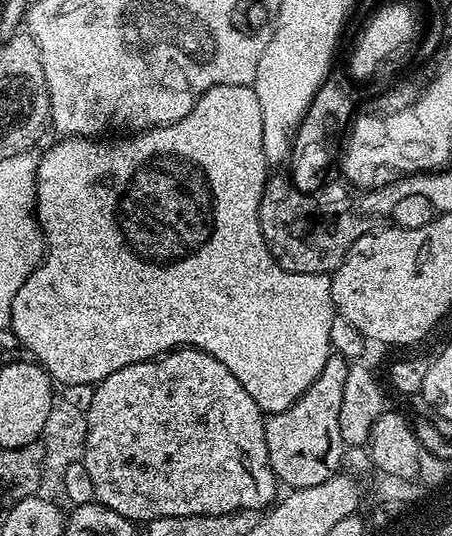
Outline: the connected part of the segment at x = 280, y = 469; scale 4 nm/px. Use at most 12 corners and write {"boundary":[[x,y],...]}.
{"boundary":[[332,355],[289,408],[264,420],[288,490],[340,472],[348,368]]}

